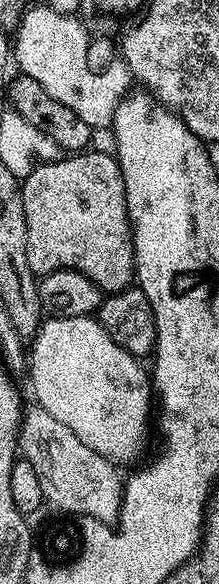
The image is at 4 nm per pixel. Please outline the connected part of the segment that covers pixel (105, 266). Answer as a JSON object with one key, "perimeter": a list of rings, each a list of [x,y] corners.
{"perimeter":[[[93,152],[39,163],[21,181],[27,219],[27,263],[35,275],[74,269],[108,295],[134,284],[137,264],[121,168],[112,152]]]}

